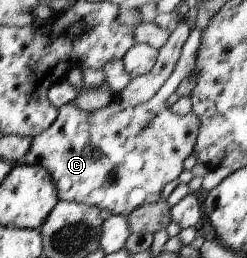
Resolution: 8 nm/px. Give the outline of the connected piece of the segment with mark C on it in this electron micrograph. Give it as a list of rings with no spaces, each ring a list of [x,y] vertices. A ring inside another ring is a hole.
[[[196,28],[190,29],[173,72],[157,93],[144,103],[120,109],[120,105],[114,101],[102,109],[91,112],[79,109],[72,102],[61,105],[56,110],[55,119],[49,127],[32,138],[33,141],[23,157],[23,162],[40,165],[49,173],[59,200],[83,203],[97,207],[99,210],[107,209],[111,214],[125,217],[141,205],[157,202],[162,187],[175,180],[182,172],[183,160],[193,152],[198,135],[196,115],[192,113],[183,116],[175,115],[167,107],[166,99],[171,94],[175,94],[177,86],[184,77],[192,74],[199,41],[200,31]]]

